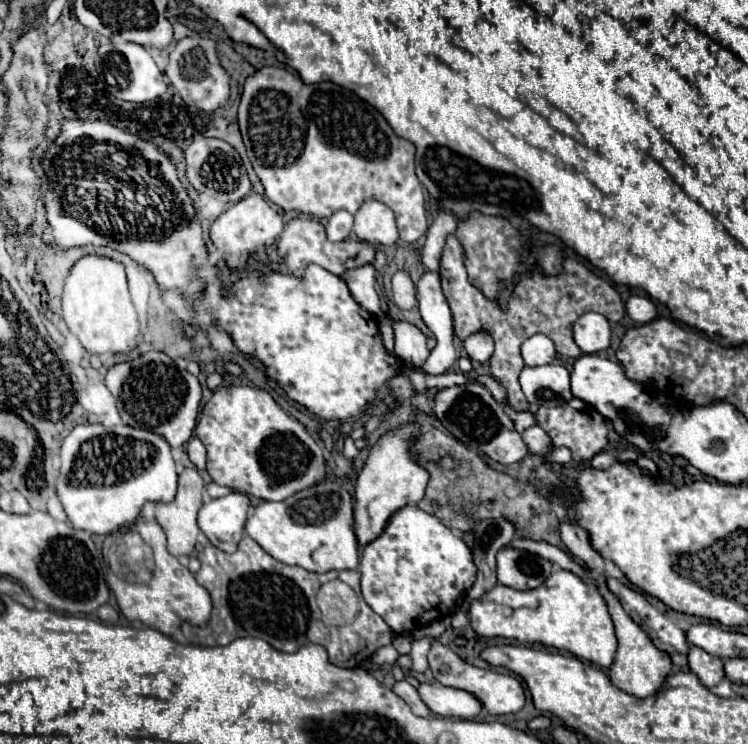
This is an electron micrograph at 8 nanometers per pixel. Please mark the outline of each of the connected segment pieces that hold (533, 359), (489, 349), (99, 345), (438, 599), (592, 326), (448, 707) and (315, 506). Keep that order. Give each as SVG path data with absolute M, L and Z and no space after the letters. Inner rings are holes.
M534 334L522 344L522 358L526 366L544 366L554 362L556 350L554 344L548 336L544 334Z
M478 332L478 334L468 336L464 342L464 348L466 348L468 356L480 364L488 362L494 354L494 342L492 342L490 334L486 334L486 332Z
M86 254L74 262L62 294L62 314L70 332L78 336L90 354L130 352L136 346L136 336L140 332L138 314L130 300L124 266L112 258Z
M404 506L388 520L382 536L362 550L362 594L370 608L380 614L396 634L404 636L448 616L454 608L454 602L474 584L476 570L478 568L474 566L474 558L470 558L470 548L464 544L464 540L454 536L450 528L444 526L436 516L430 516L416 506Z
M586 312L574 322L574 340L584 354L594 354L610 346L610 324L598 312Z
M432 682L432 684L418 684L418 694L420 694L422 702L436 716L470 720L470 718L476 718L478 714L482 714L480 702L470 692L464 692L464 690L446 688L438 682Z
M336 482L310 486L282 502L262 500L246 520L246 534L278 562L302 566L308 572L346 570L358 564L358 542L352 530L352 496Z

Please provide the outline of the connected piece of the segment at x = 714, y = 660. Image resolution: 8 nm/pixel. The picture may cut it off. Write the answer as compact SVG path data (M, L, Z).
M698 646L690 648L690 652L688 652L688 666L700 678L700 682L706 688L712 688L712 686L720 684L726 678L726 672L722 670L724 662L718 656L712 656L712 654L704 652Z

